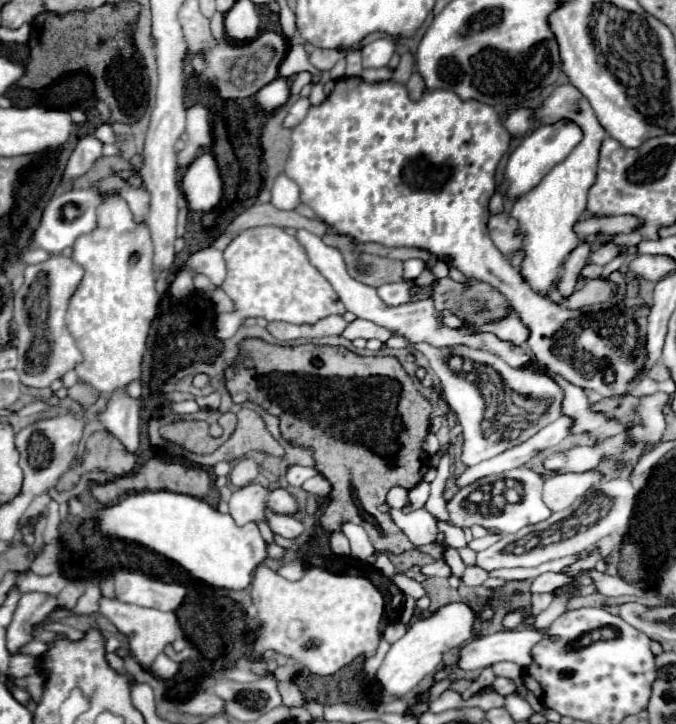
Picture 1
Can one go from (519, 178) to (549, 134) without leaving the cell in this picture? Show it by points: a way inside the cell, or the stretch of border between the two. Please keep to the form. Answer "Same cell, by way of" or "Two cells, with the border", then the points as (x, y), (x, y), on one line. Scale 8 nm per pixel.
Same cell, by way of (531, 165), (530, 150)

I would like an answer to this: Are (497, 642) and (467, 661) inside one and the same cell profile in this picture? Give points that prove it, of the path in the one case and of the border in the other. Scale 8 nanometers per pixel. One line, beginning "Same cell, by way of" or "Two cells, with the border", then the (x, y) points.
Same cell, by way of (483, 653)

